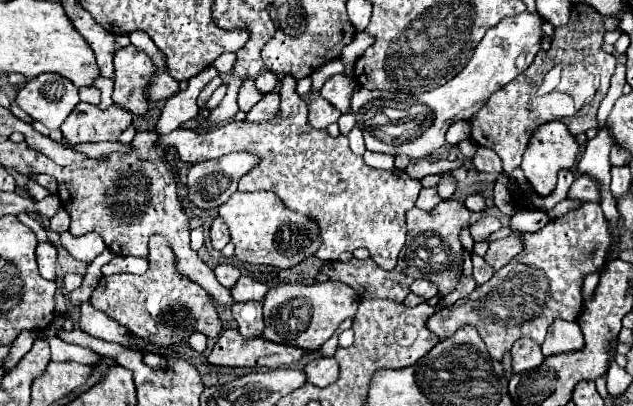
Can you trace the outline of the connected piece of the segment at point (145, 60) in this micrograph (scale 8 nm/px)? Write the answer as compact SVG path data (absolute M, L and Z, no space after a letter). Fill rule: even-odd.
M129 45L115 51L113 65L115 65L112 95L114 103L135 115L145 115L149 109L149 103L145 99L145 85L149 83L155 71L151 59L143 51Z

